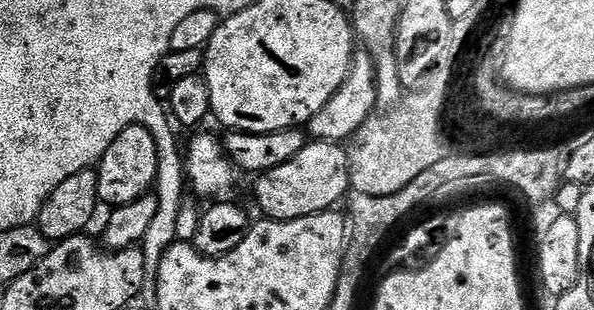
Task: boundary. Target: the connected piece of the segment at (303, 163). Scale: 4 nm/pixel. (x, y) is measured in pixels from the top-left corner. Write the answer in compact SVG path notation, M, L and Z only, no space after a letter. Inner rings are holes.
M310 140L303 147L303 151L299 151L299 155L295 155L295 159L287 159L287 163L279 163L279 167L275 167L271 171L260 174L256 178L257 186L254 187L253 193L257 196L257 205L262 209L264 216L270 221L290 221L291 219L303 219L307 215L315 215L316 213L322 213L324 209L333 209L336 206L336 201L344 195L345 192L350 192L351 186L349 184L349 155L344 144L332 145L326 141Z

